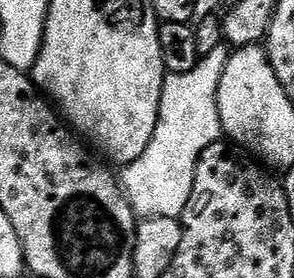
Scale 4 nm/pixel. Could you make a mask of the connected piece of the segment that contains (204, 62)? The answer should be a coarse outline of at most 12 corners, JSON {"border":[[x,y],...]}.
{"border":[[220,47],[164,76],[153,139],[121,173],[136,218],[182,218],[224,136]]}

